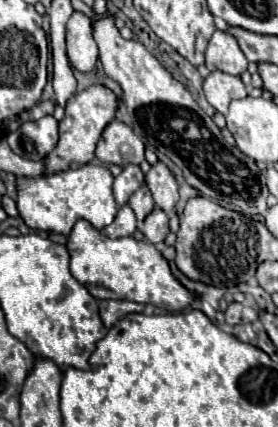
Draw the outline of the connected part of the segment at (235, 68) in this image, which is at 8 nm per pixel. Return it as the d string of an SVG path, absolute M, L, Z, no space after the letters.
M216 29L206 49L206 69L224 71L228 75L242 75L246 67L248 67L248 59L238 47L238 41L226 31Z

